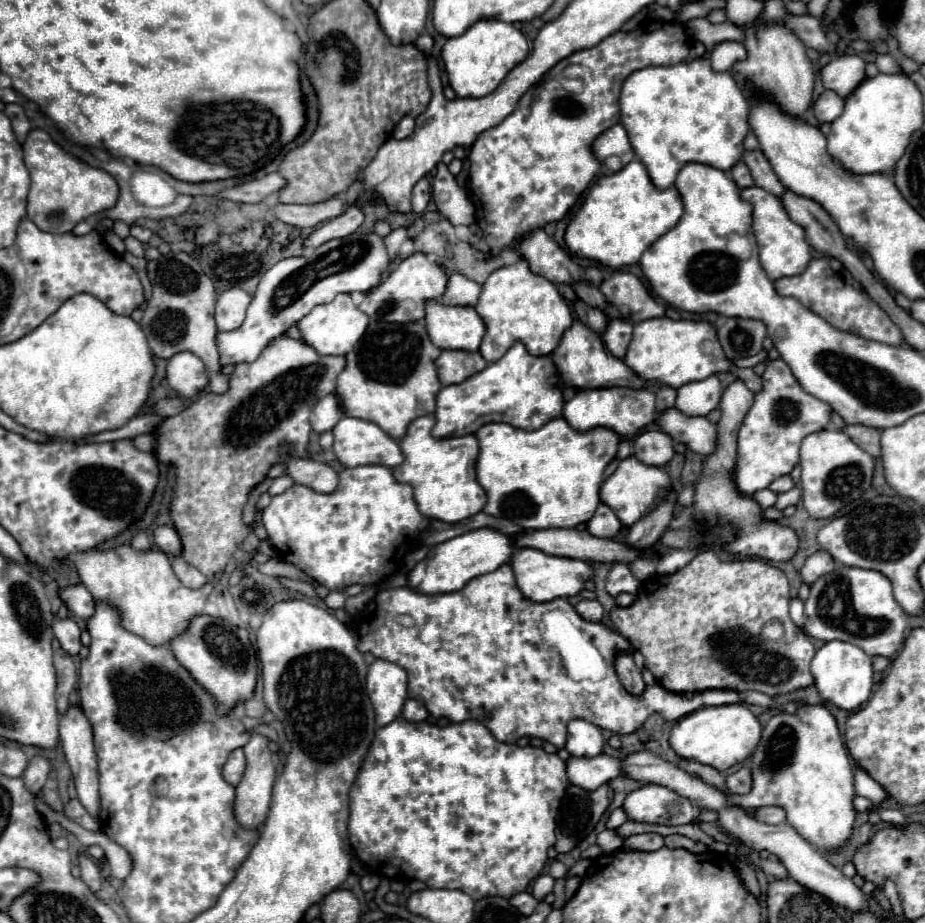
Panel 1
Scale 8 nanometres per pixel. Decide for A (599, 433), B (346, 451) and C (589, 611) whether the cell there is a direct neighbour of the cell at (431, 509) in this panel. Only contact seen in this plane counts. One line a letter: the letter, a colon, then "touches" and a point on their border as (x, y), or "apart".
A: touches (474, 472)
B: touches (402, 455)
C: apart

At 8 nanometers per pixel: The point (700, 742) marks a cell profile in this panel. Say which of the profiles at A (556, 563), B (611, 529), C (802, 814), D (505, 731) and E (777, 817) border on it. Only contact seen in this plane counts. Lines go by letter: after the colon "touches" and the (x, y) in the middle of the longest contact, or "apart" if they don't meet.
A: apart
B: apart
C: touches (757, 743)
D: touches (707, 706)
E: apart

